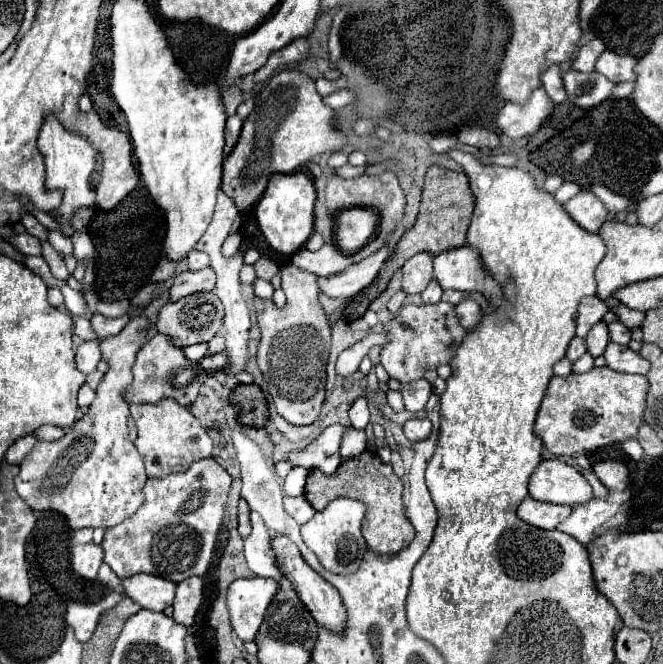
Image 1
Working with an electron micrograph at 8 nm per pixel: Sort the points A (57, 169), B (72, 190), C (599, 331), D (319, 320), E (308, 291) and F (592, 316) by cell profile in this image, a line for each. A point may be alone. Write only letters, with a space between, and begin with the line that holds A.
A B
C
D E
F

